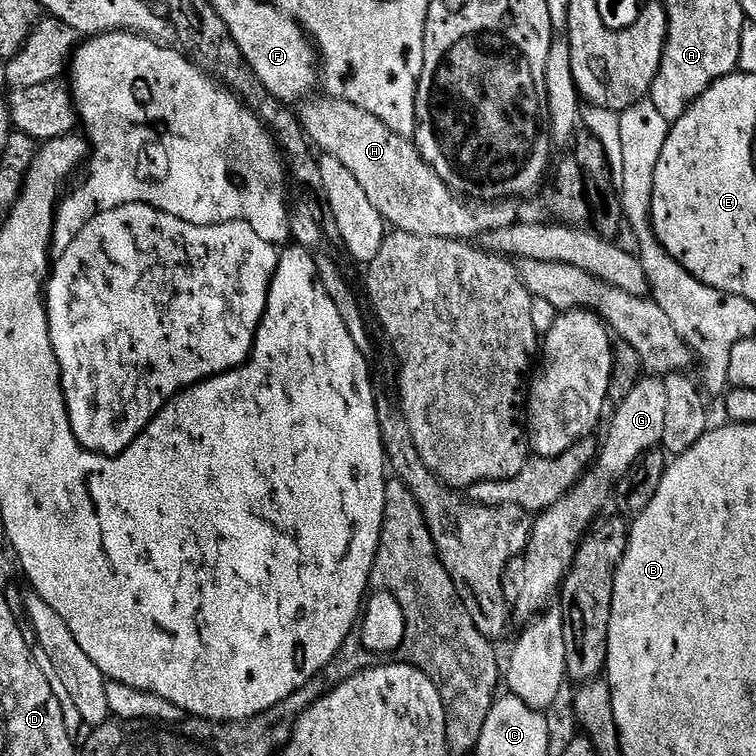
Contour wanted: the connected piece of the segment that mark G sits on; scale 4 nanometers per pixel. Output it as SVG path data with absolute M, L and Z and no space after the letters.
M641 378L638 386L626 394L624 401L615 405L616 413L608 424L608 437L604 444L602 440L599 445L596 463L591 471L568 495L535 517L524 555L504 571L504 595L515 619L517 616L523 622L531 622L551 605L548 603L563 585L581 540L603 513L600 511L610 504L619 480L627 476L647 452L661 447L662 433L666 427L667 400L663 379Z

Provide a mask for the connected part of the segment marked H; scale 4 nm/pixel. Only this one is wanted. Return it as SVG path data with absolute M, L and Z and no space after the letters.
M327 94L321 97L299 105L300 124L323 155L338 158L358 178L385 225L406 234L468 242L490 230L502 230L502 226L517 223L515 203L496 202L489 206L484 202L469 202L434 174L409 137L394 134L390 126L378 122L366 110L358 110L358 106L350 106L350 102L333 100Z

